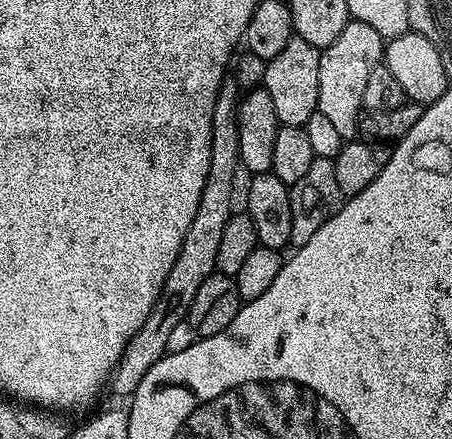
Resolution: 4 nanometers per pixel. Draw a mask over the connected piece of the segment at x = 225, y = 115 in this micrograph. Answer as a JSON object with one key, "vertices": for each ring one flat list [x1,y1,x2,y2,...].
{"vertices":[[227,76,217,92,215,110,212,112,211,166,203,182,203,194,199,194,195,218,191,218,191,230,187,230,187,238,183,238,183,246,179,246,179,258,175,258,175,266,171,266,171,274,167,274,167,282,163,282,163,290,159,290,159,298,155,298,155,306,151,306,147,322,135,330,107,381,107,388,117,396,132,397,139,382,143,382,147,374,153,371,155,362,167,355,167,341,175,331,175,326,189,318,199,288,210,275,217,272,219,241,223,238,227,222,235,214,233,187,237,184,237,172,241,168,237,120,240,97,241,88,236,77]]}

